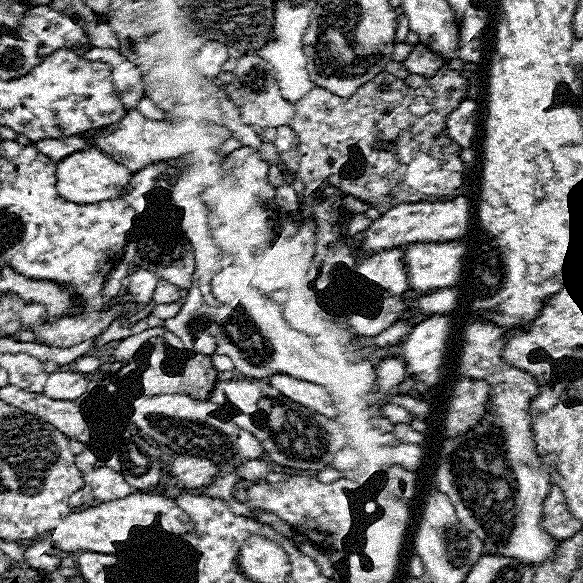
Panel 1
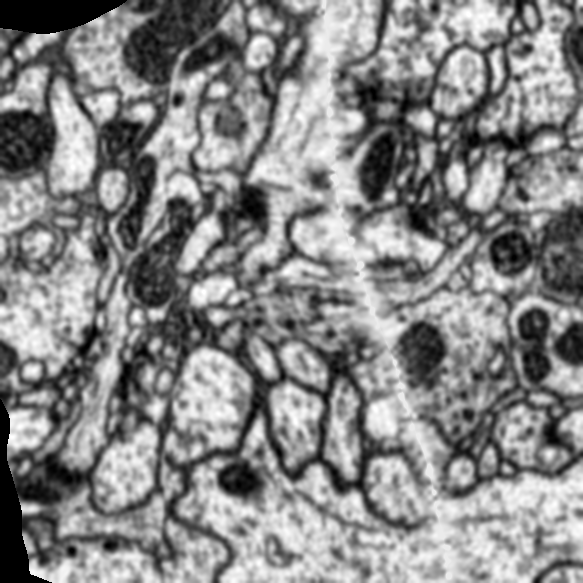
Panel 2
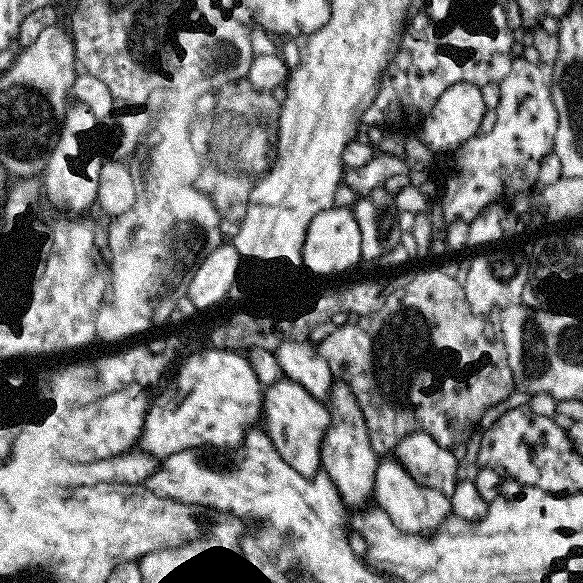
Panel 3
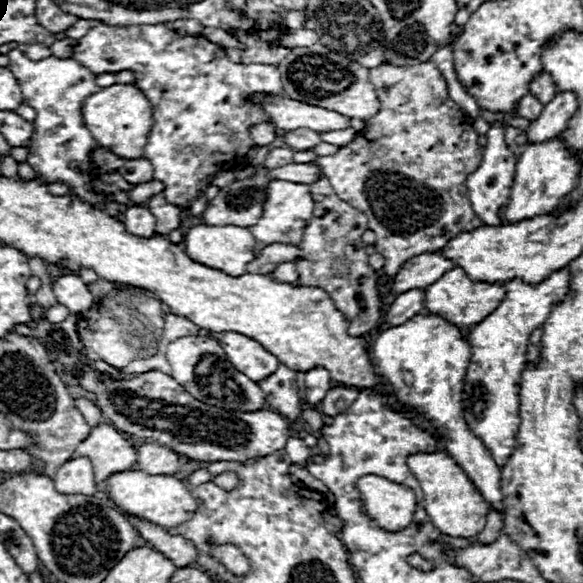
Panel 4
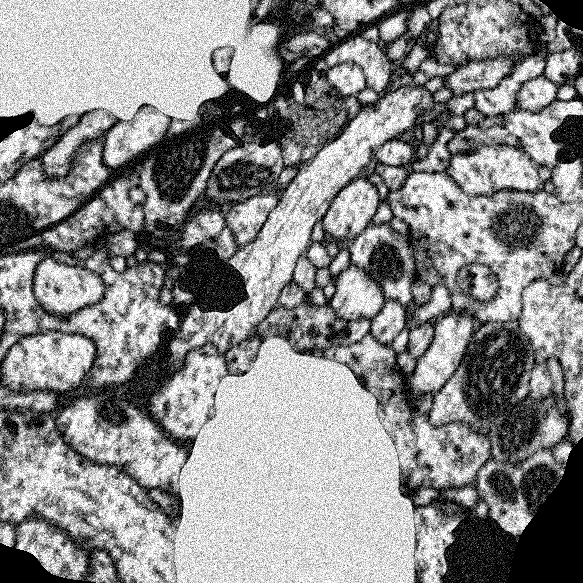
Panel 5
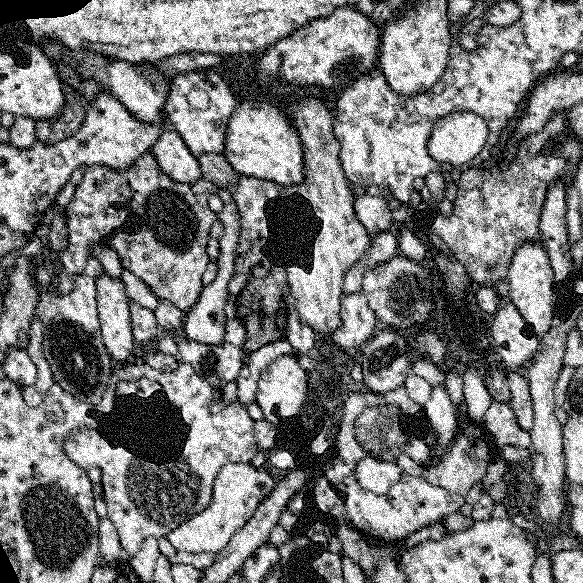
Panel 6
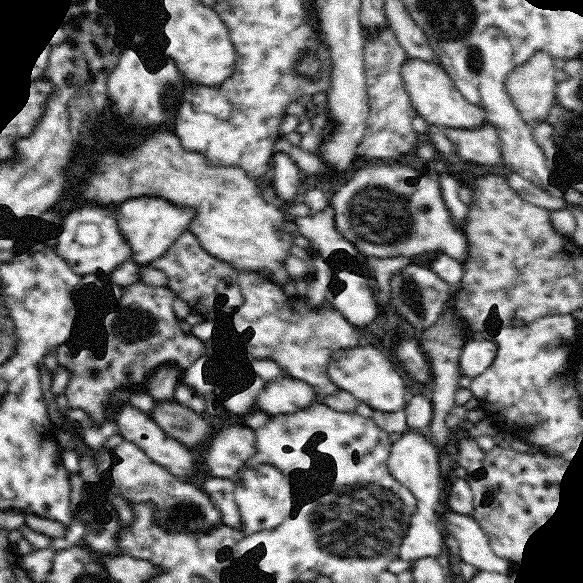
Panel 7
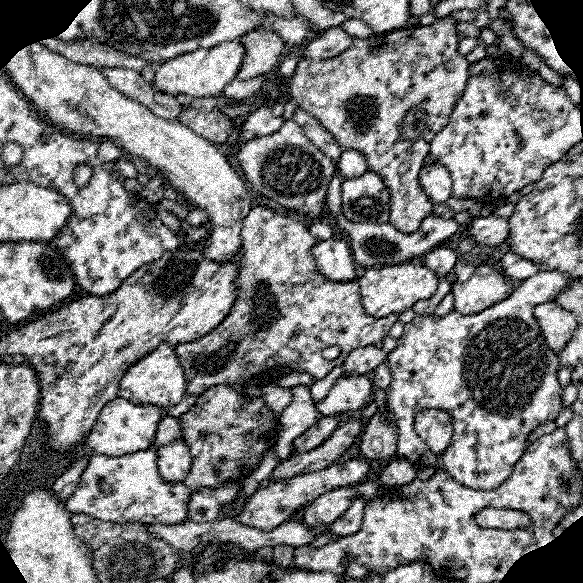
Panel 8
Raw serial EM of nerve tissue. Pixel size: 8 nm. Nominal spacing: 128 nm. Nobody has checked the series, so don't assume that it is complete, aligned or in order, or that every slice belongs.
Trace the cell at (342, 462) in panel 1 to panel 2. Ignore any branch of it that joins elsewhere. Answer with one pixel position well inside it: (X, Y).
(137, 318)

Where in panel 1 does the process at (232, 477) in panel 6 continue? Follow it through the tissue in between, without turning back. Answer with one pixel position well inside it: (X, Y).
(92, 174)

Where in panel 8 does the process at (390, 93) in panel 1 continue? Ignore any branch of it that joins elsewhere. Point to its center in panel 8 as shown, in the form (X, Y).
(226, 431)

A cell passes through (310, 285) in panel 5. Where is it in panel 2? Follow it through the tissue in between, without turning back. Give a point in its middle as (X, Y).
(305, 273)

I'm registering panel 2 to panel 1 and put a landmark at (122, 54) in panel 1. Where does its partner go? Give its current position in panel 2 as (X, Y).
(576, 141)

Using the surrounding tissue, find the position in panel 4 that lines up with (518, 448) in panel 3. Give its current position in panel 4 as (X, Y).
(491, 68)

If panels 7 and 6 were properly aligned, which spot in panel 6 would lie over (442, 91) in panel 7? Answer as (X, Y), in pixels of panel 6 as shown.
(536, 267)

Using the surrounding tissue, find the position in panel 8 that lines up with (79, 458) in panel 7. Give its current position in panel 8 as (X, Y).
(302, 540)

